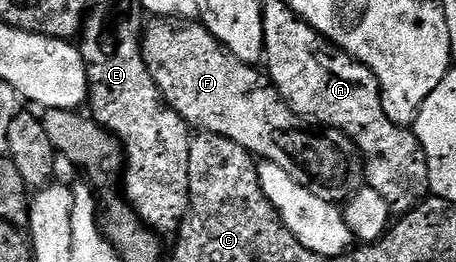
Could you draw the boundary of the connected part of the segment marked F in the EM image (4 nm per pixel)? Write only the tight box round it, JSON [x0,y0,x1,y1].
[142,17,367,205]

